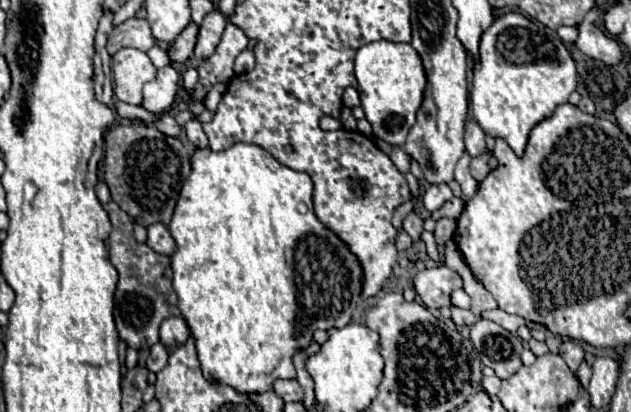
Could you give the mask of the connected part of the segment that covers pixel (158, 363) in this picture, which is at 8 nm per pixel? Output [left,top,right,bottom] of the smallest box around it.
[146,342,168,372]

